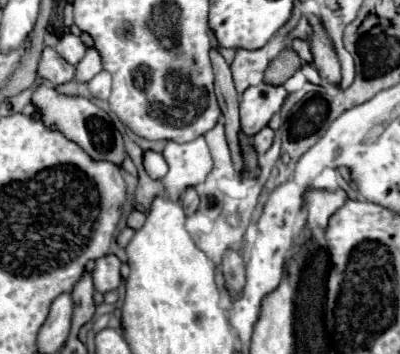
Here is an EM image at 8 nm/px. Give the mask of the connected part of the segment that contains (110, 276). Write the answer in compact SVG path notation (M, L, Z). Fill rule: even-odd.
M109 254L109 256L103 256L97 260L97 266L93 270L93 284L95 288L105 294L105 292L111 292L115 290L119 284L121 284L121 274L119 274L119 268L121 268L121 262L117 256Z

